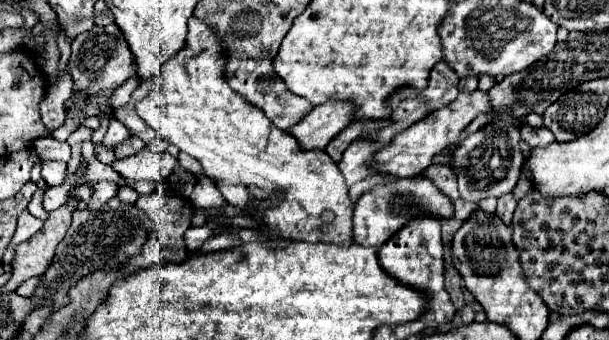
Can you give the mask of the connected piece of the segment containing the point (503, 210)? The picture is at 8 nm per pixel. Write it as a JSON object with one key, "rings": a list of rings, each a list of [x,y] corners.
{"rings":[[[508,193],[508,195],[502,195],[502,197],[498,199],[496,215],[498,215],[498,217],[504,221],[504,223],[512,225],[512,215],[514,215],[514,209],[516,209],[516,199],[512,197],[512,193]]]}

